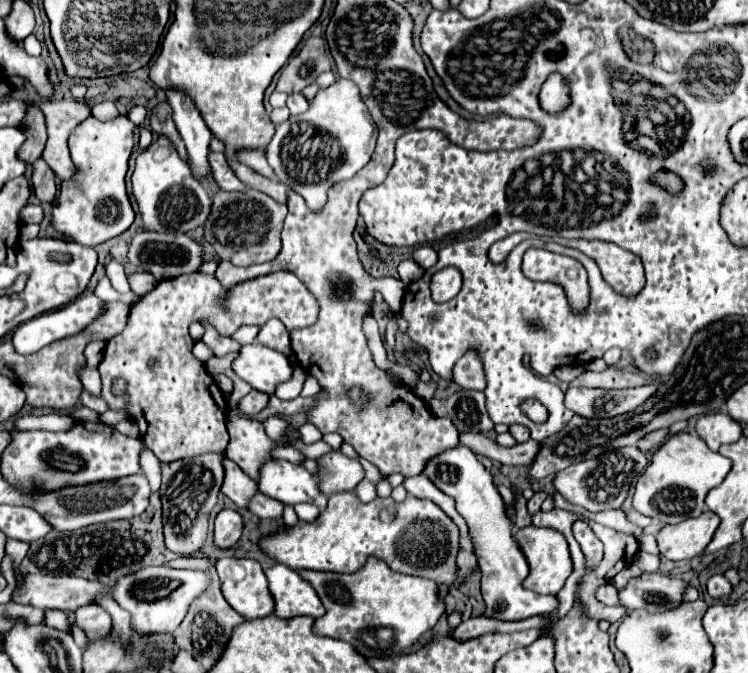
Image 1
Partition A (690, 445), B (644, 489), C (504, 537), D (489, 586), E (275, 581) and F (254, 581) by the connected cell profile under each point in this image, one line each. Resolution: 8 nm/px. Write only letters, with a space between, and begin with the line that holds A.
A B
C D
E
F

